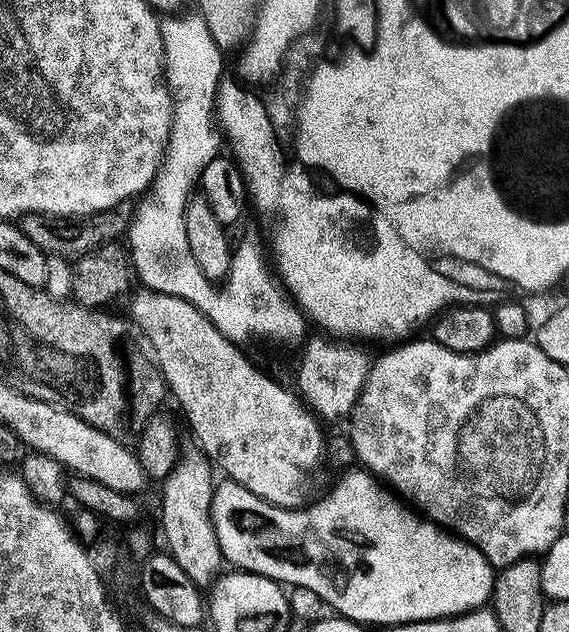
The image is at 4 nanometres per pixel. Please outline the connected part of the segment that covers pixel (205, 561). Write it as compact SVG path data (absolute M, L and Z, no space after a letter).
M191 445L187 451L185 448L179 454L175 467L160 483L160 487L162 487L162 535L166 538L165 550L174 558L176 565L180 565L180 569L184 569L184 573L188 573L190 580L197 583L202 589L209 588L218 579L224 567L222 550L216 541L216 529L210 520L210 506L216 486L214 475L216 476L215 468L201 447Z

